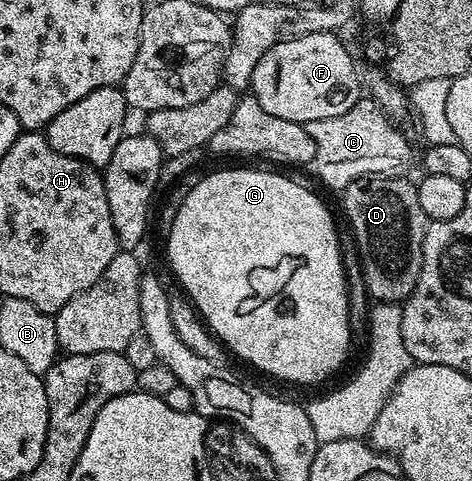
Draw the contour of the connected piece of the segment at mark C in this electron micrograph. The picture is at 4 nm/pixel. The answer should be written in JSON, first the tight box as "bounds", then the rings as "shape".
{"bounds":[304,97,410,185],"shape":[[[369,97],[358,100],[348,113],[340,117],[328,117],[324,121],[308,121],[304,124],[308,137],[314,142],[312,170],[326,183],[345,185],[351,179],[365,175],[392,175],[410,159],[410,143],[402,131],[389,119],[381,102],[374,103]]]}

